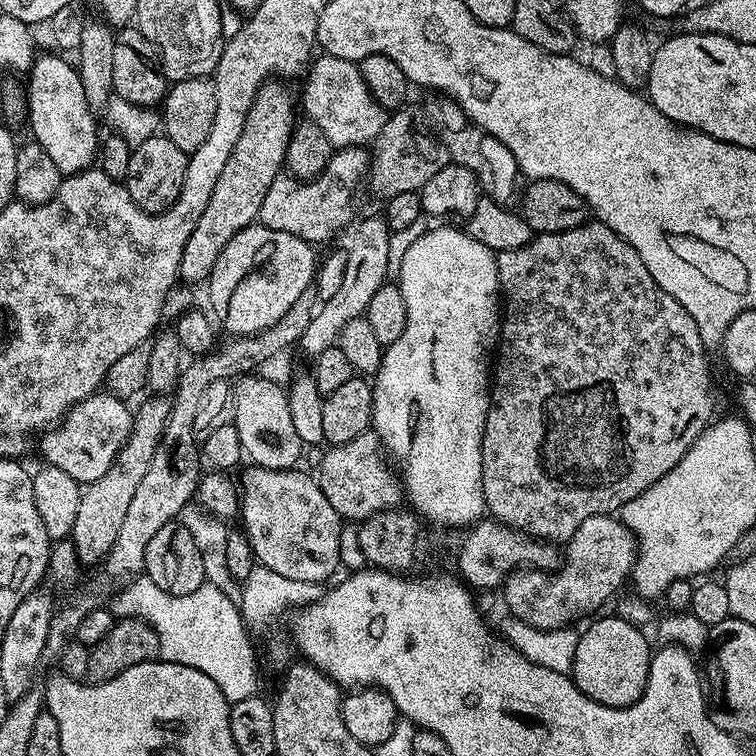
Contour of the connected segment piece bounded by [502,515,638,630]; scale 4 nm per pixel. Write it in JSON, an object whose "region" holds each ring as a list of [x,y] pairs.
{"region":[[[615,515],[595,516],[586,518],[580,529],[567,541],[566,551],[562,556],[562,563],[555,570],[541,570],[538,568],[522,568],[512,573],[502,585],[504,592],[504,604],[509,608],[515,619],[526,622],[530,626],[542,630],[551,628],[567,628],[579,616],[600,608],[623,584],[629,583],[632,567],[636,564],[638,549],[636,537],[632,531],[624,525],[624,521]]]}

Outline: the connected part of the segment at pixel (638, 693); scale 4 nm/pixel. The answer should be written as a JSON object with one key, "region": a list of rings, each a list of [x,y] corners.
{"region":[[[615,614],[594,621],[588,629],[580,632],[578,650],[574,650],[574,666],[570,673],[570,679],[580,695],[594,698],[596,704],[610,706],[614,710],[627,710],[631,704],[636,704],[644,697],[644,692],[648,689],[648,676],[652,673],[654,648],[648,645],[647,638],[640,632],[643,631],[637,625],[626,622]]]}

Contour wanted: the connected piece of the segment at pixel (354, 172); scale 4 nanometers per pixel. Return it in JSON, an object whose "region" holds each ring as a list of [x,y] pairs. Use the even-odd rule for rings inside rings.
{"region":[[[361,146],[333,151],[323,172],[312,180],[298,180],[291,174],[276,176],[274,182],[270,182],[270,190],[266,190],[266,199],[262,201],[259,223],[270,230],[294,234],[294,238],[302,238],[313,246],[320,246],[331,236],[340,236],[357,219],[356,195],[363,184],[365,187],[369,167],[369,149]]]}

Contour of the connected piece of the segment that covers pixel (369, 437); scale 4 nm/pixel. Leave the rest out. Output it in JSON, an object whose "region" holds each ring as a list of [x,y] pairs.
{"region":[[[375,431],[358,434],[358,438],[345,444],[331,445],[327,451],[320,460],[320,489],[326,498],[330,498],[330,506],[334,506],[334,510],[345,521],[359,522],[401,503],[401,477],[392,473],[393,465],[386,459],[380,437]]]}

